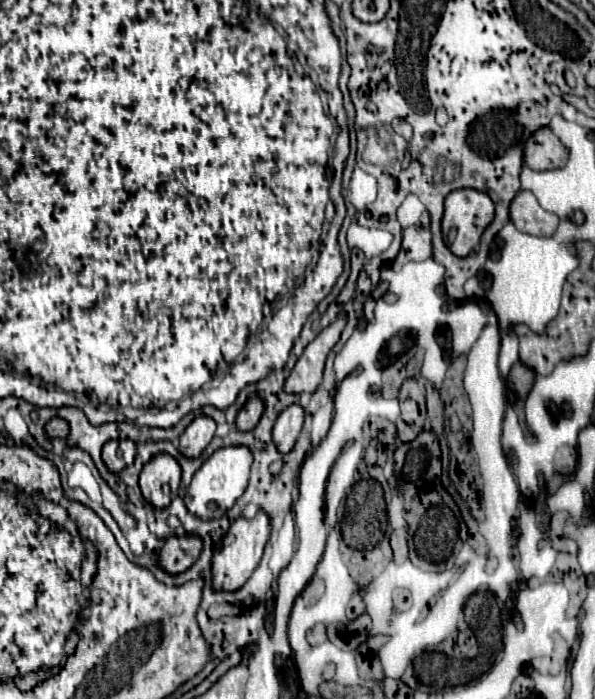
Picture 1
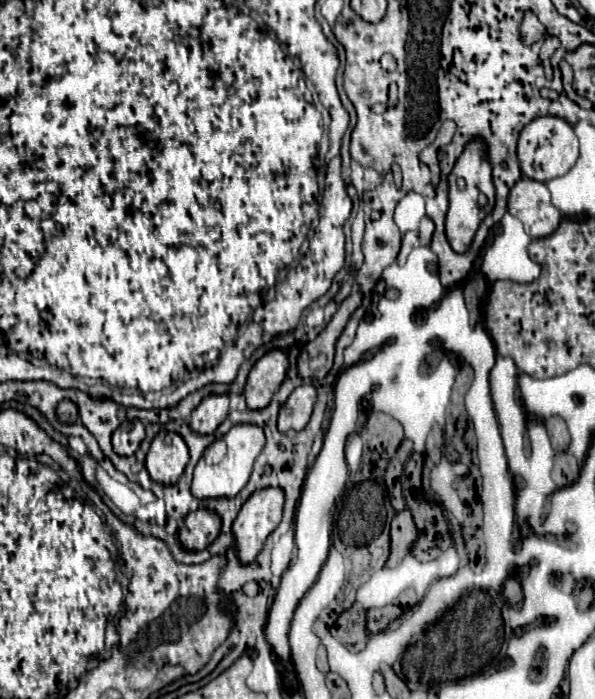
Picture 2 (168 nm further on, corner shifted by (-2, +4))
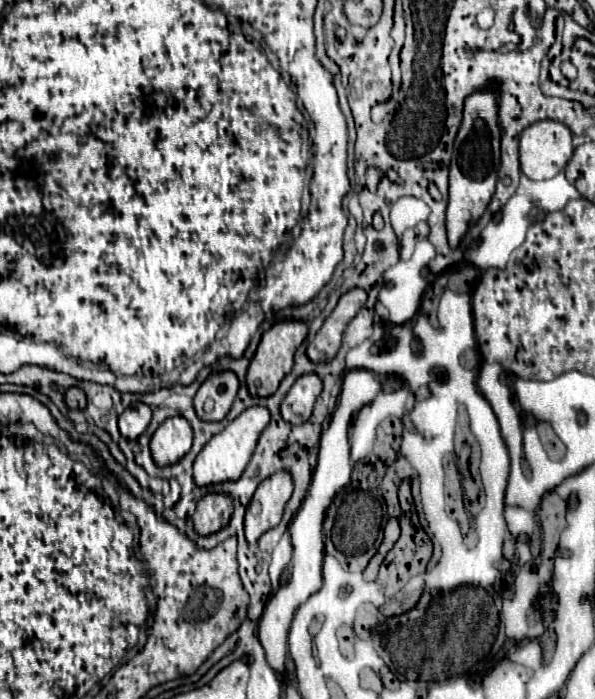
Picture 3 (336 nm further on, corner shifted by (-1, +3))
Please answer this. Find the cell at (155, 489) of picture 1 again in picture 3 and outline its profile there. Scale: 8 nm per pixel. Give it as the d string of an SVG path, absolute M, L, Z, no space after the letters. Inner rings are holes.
M183 416L167 418L151 438L151 456L157 464L167 466L179 462L191 450L193 430Z

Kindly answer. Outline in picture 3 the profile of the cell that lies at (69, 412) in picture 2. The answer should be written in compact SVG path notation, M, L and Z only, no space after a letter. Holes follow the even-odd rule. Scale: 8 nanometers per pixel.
M73 386L65 392L65 402L69 408L75 408L75 410L85 410L85 406L87 406L85 392L79 386Z

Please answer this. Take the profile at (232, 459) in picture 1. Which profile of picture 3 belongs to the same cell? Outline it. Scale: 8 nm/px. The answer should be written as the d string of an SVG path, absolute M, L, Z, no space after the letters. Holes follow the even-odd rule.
M251 406L251 408L245 408L235 420L231 420L219 434L215 434L195 458L193 478L197 486L237 480L243 474L247 462L251 460L251 454L257 446L257 438L267 424L269 424L269 410L265 406Z

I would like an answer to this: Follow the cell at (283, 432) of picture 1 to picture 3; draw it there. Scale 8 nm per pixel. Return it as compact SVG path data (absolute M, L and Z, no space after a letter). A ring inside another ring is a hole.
M309 372L299 376L299 380L291 386L287 396L281 402L281 414L291 424L303 424L309 420L313 412L313 404L321 394L323 382L317 374Z

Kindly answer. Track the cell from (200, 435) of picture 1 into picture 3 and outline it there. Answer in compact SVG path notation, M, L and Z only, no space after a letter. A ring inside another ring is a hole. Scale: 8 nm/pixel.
M231 370L211 372L195 396L197 414L207 422L223 420L237 396L237 390L239 390L239 380L235 372ZM207 398L213 400L213 410L205 410Z

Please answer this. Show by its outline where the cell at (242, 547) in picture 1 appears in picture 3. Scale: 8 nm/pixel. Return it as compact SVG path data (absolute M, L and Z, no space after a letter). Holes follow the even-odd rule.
M279 470L259 484L245 514L245 536L249 544L257 542L263 532L281 522L283 508L291 498L291 492L293 480L287 470Z

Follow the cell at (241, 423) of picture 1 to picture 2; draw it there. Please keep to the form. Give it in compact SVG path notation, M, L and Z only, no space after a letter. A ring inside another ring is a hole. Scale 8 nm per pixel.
M270 351L262 359L256 361L248 375L248 383L244 387L244 397L246 405L252 411L268 407L272 395L284 381L288 369L288 359L284 351Z

